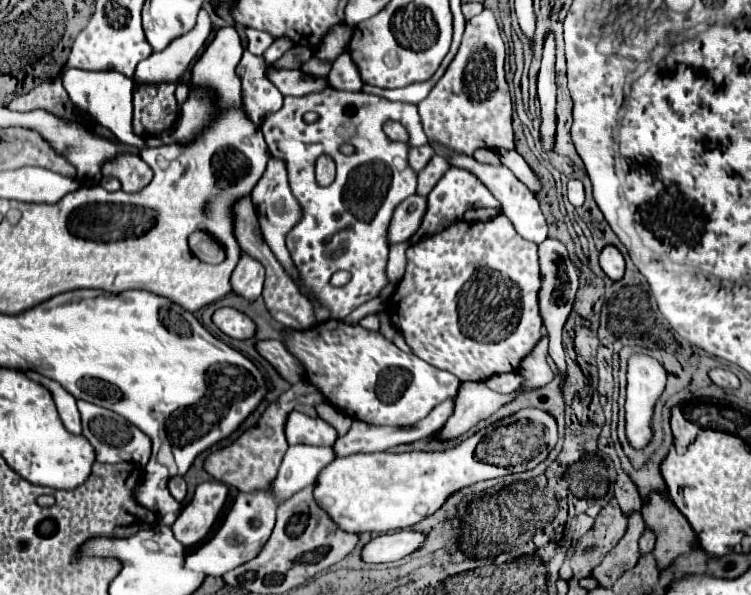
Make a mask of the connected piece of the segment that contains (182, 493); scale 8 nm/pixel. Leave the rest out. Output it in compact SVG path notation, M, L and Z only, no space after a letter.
M173 476L171 478L171 496L177 500L177 502L183 502L185 496L187 496L187 484L181 476Z

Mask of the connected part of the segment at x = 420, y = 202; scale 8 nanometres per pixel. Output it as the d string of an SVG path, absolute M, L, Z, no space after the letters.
M413 194L393 212L393 220L389 226L389 244L409 240L421 226L423 216L427 212L427 198Z

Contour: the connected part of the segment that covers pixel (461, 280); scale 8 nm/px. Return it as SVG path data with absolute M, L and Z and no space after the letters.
M497 216L497 218L491 218L487 222L465 222L465 220L461 220L461 222L451 224L449 228L445 228L439 234L433 234L425 240L419 240L417 244L413 244L407 250L407 272L405 272L403 280L397 284L395 292L391 294L391 298L387 302L387 314L391 318L391 324L403 334L407 346L421 360L455 374L461 382L485 382L495 374L507 374L507 372L519 370L519 362L523 360L523 356L527 356L537 346L537 342L541 340L543 324L541 324L539 306L537 306L539 284L541 284L541 276L539 276L539 264L537 264L537 246L533 242L519 238L515 228L511 228L511 222L505 216Z

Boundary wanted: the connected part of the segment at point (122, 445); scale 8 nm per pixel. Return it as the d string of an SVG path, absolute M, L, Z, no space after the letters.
M77 400L79 412L81 412L81 424L83 424L83 436L91 442L91 446L95 448L95 458L99 462L135 462L139 466L145 466L149 462L151 456L151 440L137 428L131 426L131 434L129 434L129 422L125 418L121 418L119 414L113 414L111 410L105 410L101 406L95 406L91 402L83 402Z

